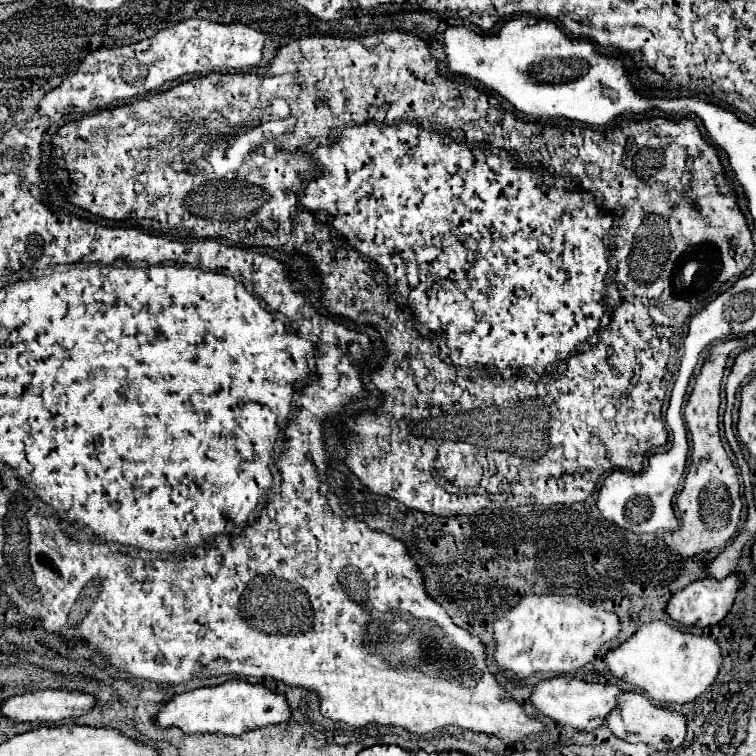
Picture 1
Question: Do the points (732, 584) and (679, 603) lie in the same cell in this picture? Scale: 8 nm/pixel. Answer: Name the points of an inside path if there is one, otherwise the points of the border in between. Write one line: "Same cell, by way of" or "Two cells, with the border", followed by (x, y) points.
Same cell, by way of (704, 599)

